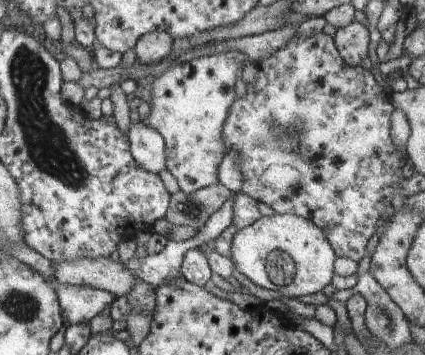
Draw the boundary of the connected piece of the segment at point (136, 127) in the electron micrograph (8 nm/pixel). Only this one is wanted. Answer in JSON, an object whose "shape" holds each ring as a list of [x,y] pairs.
{"shape":[[[134,116],[128,138],[132,144],[132,154],[141,167],[155,174],[167,168],[166,141],[157,130],[146,126],[144,120]]]}

